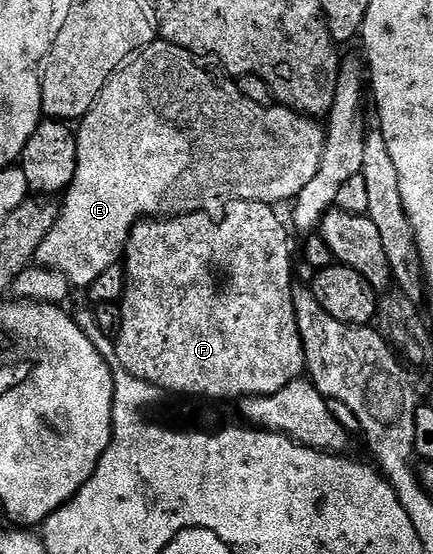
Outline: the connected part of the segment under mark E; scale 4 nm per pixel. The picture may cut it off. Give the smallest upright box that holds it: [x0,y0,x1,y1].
[35,39,325,291]

